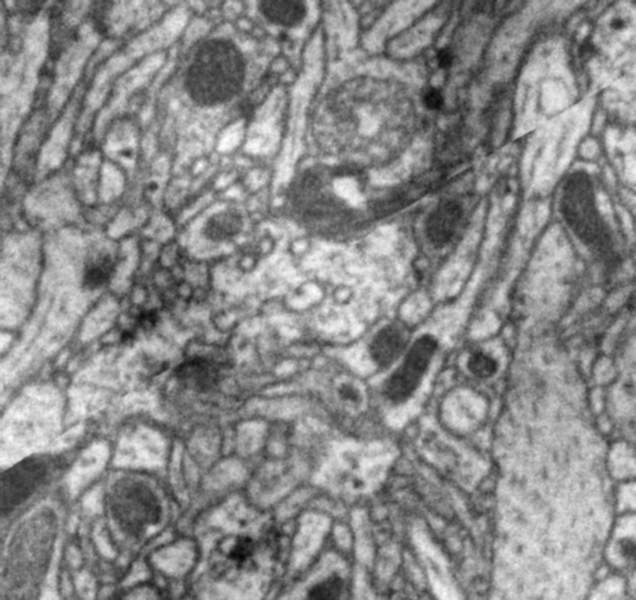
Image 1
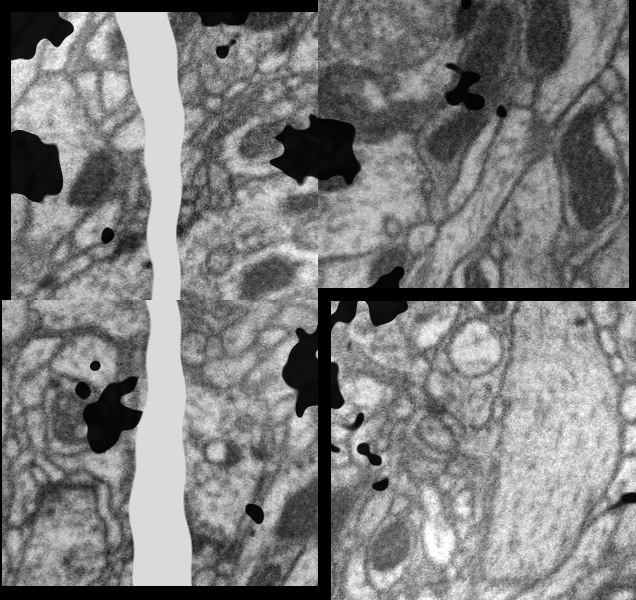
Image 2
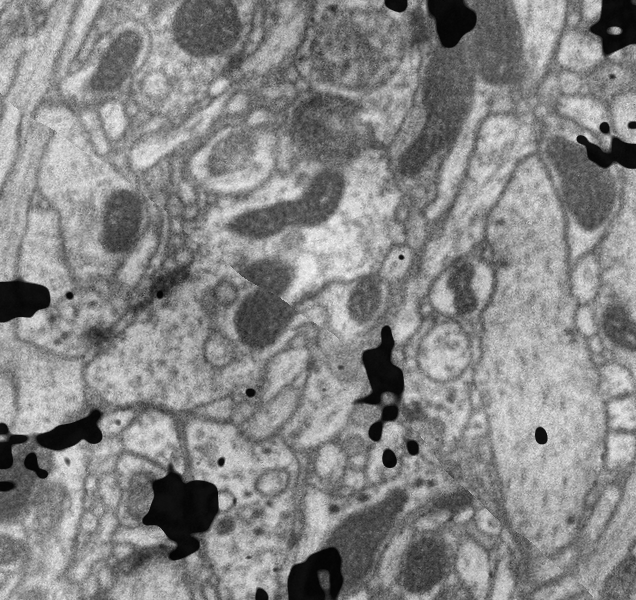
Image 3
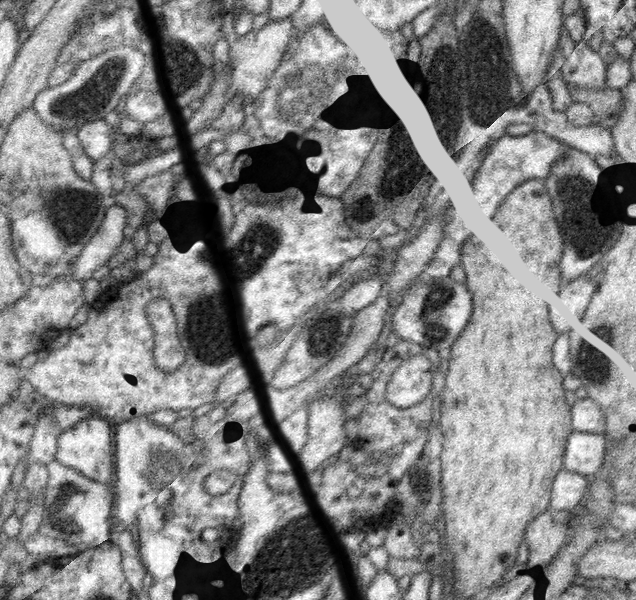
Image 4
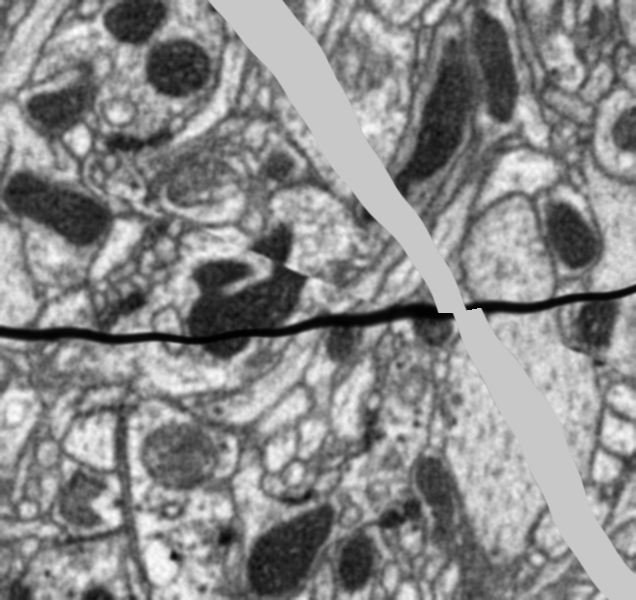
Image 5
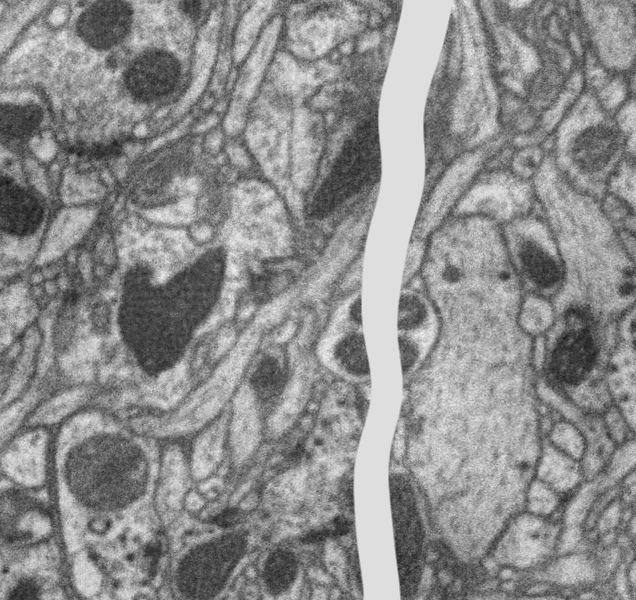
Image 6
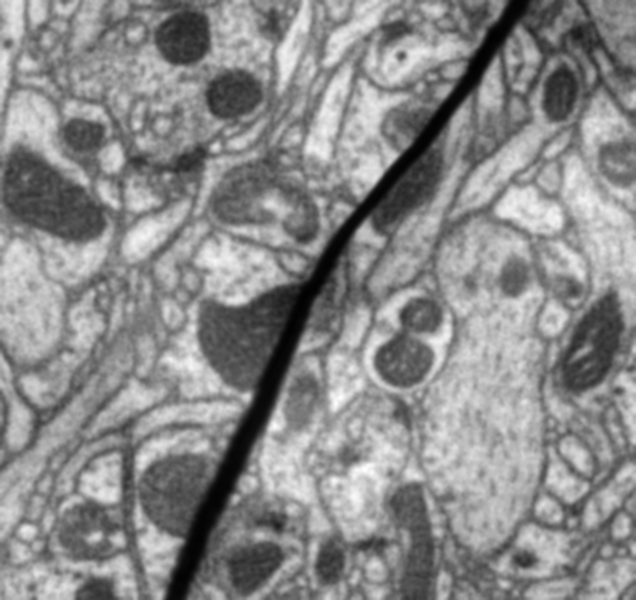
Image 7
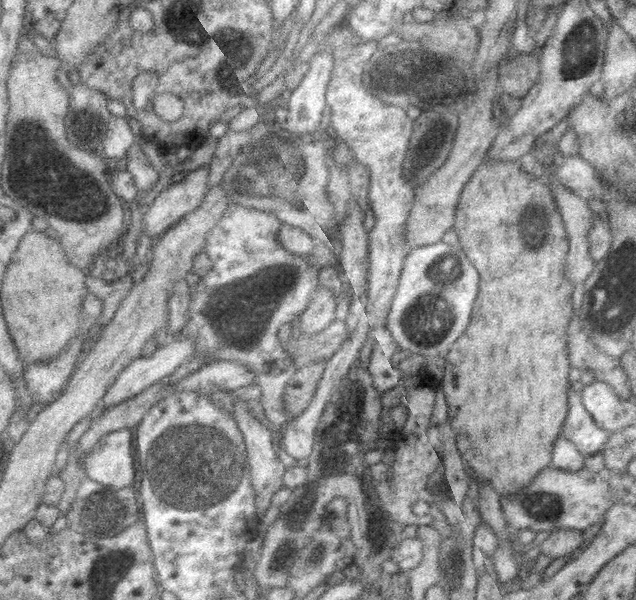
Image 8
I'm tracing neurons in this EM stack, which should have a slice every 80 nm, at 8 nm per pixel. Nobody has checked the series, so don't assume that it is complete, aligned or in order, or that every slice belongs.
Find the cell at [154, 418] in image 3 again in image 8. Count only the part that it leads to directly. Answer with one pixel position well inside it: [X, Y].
[112, 462]

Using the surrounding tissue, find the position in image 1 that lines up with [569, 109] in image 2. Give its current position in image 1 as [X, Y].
[561, 180]

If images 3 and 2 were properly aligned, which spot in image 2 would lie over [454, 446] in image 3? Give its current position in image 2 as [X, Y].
[462, 445]

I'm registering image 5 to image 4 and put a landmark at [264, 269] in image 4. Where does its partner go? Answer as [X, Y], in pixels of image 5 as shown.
[292, 258]

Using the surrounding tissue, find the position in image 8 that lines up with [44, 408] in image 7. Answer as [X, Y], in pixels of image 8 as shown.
[53, 389]

